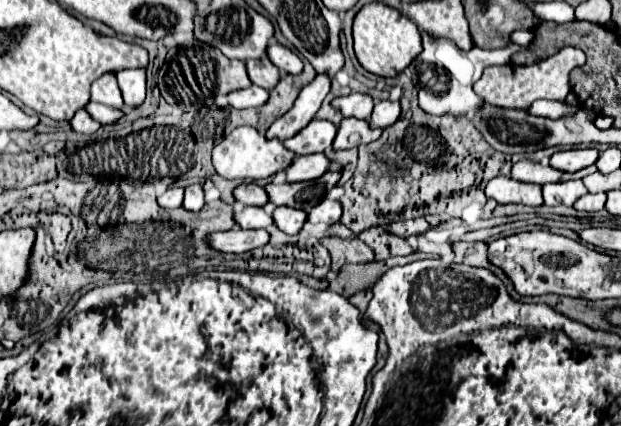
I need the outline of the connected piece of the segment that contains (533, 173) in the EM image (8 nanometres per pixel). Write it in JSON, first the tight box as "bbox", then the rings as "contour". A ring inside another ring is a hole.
{"bbox":[512,160,596,184],"contour":[[[520,160],[512,166],[512,178],[520,180],[520,182],[530,182],[530,184],[548,184],[548,182],[562,182],[562,180],[576,180],[576,178],[584,178],[588,174],[596,172],[596,166],[588,166],[580,172],[562,172],[562,170],[554,170],[550,166],[540,166],[532,160]]]}

